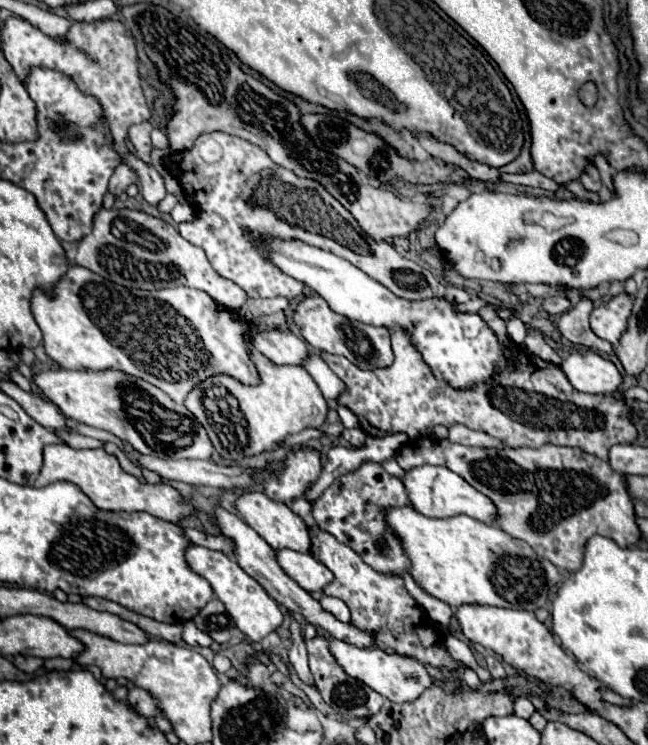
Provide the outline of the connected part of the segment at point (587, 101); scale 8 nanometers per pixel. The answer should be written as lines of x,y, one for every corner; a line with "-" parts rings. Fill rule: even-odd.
585,82
581,88
579,88
579,98
581,102
591,108
595,102
597,102
597,86
593,82

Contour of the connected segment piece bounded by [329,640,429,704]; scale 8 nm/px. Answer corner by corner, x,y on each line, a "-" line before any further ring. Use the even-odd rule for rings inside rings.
331,640
329,652
335,658
335,662
345,670
345,674
361,680
363,684
367,684
369,688
373,688
381,696
389,698
391,702
397,702
397,704
411,702
425,688
429,688
429,674
427,674
425,666
413,656
405,656
405,654
397,654
397,652
385,652
377,644
373,644
371,648
359,648
355,644
345,642
345,640

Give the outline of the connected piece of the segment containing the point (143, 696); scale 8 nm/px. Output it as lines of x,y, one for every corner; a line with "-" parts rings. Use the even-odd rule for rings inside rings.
129,688
127,704
141,716
159,716
155,698
149,692
141,690
141,688

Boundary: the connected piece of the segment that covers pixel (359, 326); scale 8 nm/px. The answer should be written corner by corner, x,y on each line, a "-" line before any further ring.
303,296
297,308
293,310
293,322
301,330
301,336
315,348
325,350
331,354
339,354
349,358
353,364
361,366
363,370
373,370
381,366
389,366
393,360
391,344
389,344
389,328
383,330
367,330
363,322
351,322
349,318
335,314
321,296

